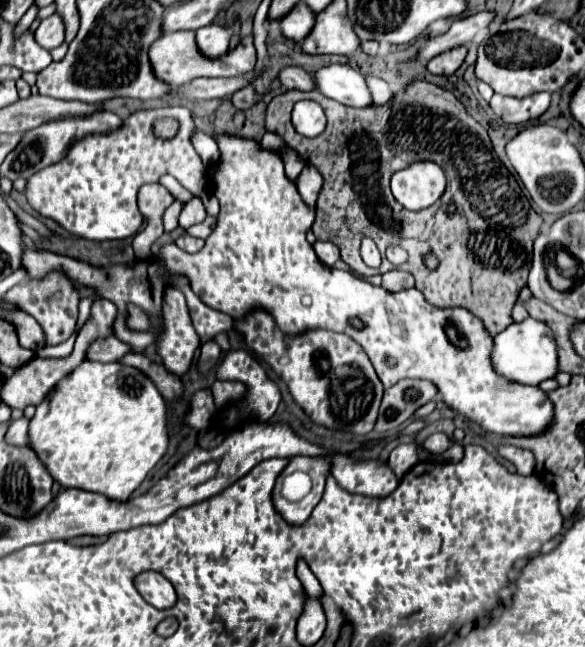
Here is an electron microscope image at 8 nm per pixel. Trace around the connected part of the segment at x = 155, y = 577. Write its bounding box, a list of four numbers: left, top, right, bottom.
[134,572,176,610]

